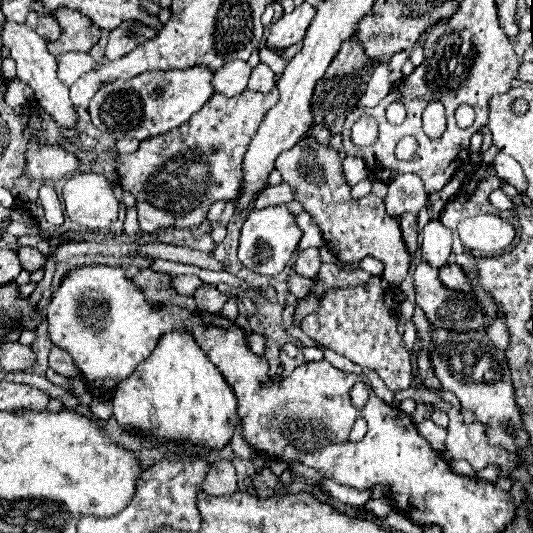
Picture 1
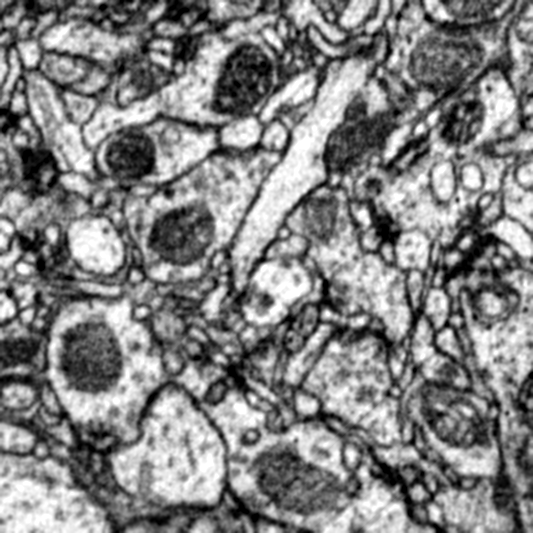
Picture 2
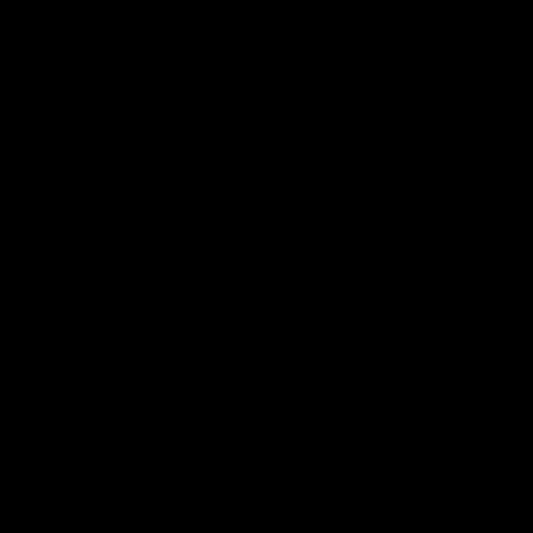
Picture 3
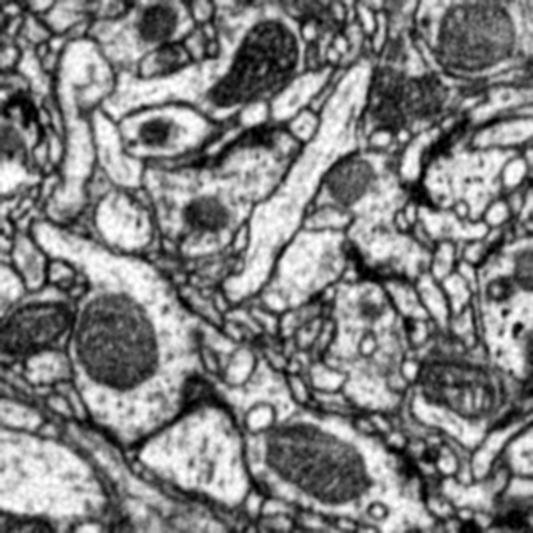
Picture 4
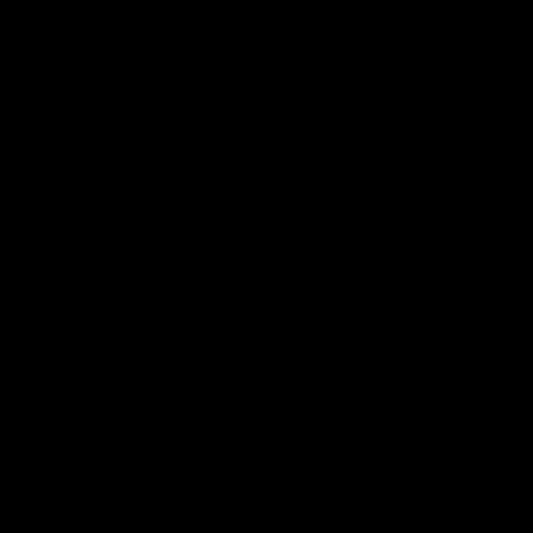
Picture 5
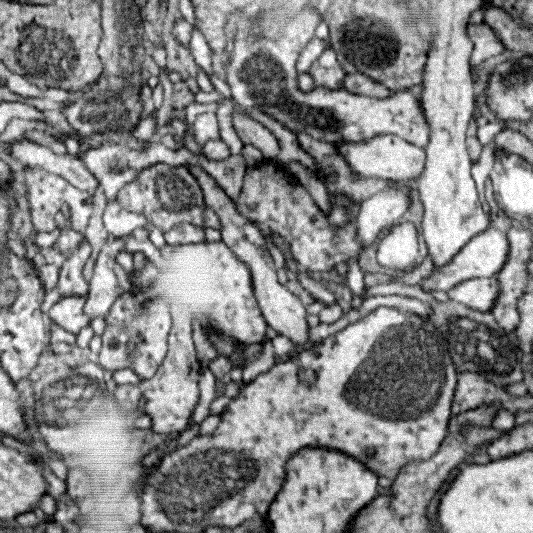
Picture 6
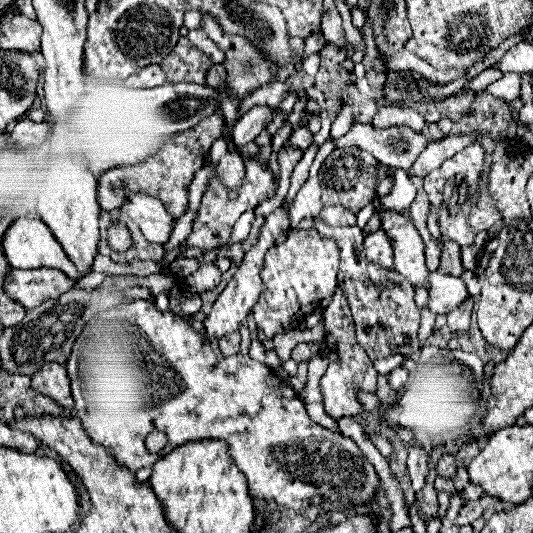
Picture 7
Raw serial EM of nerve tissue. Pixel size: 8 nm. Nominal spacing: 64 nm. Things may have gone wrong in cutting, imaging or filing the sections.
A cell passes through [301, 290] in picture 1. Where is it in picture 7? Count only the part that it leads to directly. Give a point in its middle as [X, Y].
[304, 352]

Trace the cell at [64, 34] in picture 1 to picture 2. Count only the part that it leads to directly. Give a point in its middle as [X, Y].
[96, 81]

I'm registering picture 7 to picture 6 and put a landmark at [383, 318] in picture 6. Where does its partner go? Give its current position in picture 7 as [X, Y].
[138, 307]

